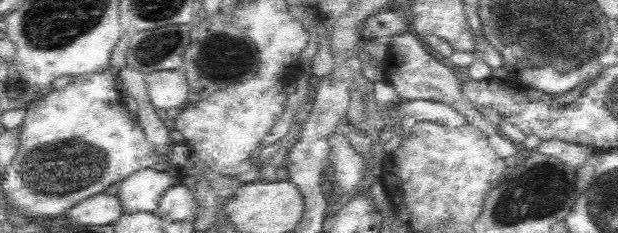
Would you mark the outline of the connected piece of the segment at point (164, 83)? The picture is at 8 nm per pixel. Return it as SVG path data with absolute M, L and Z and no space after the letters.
M160 70L144 76L146 90L154 104L154 110L168 108L184 108L188 102L188 78L184 78L184 70Z

